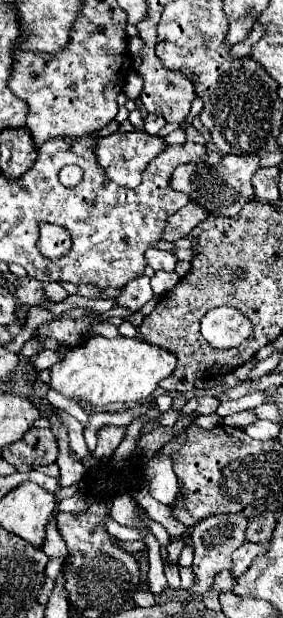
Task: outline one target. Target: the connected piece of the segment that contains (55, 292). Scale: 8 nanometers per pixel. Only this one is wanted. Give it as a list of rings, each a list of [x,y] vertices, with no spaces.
[[[44,283],[44,295],[50,299],[50,301],[62,301],[68,297],[66,289],[60,285],[60,283]]]

